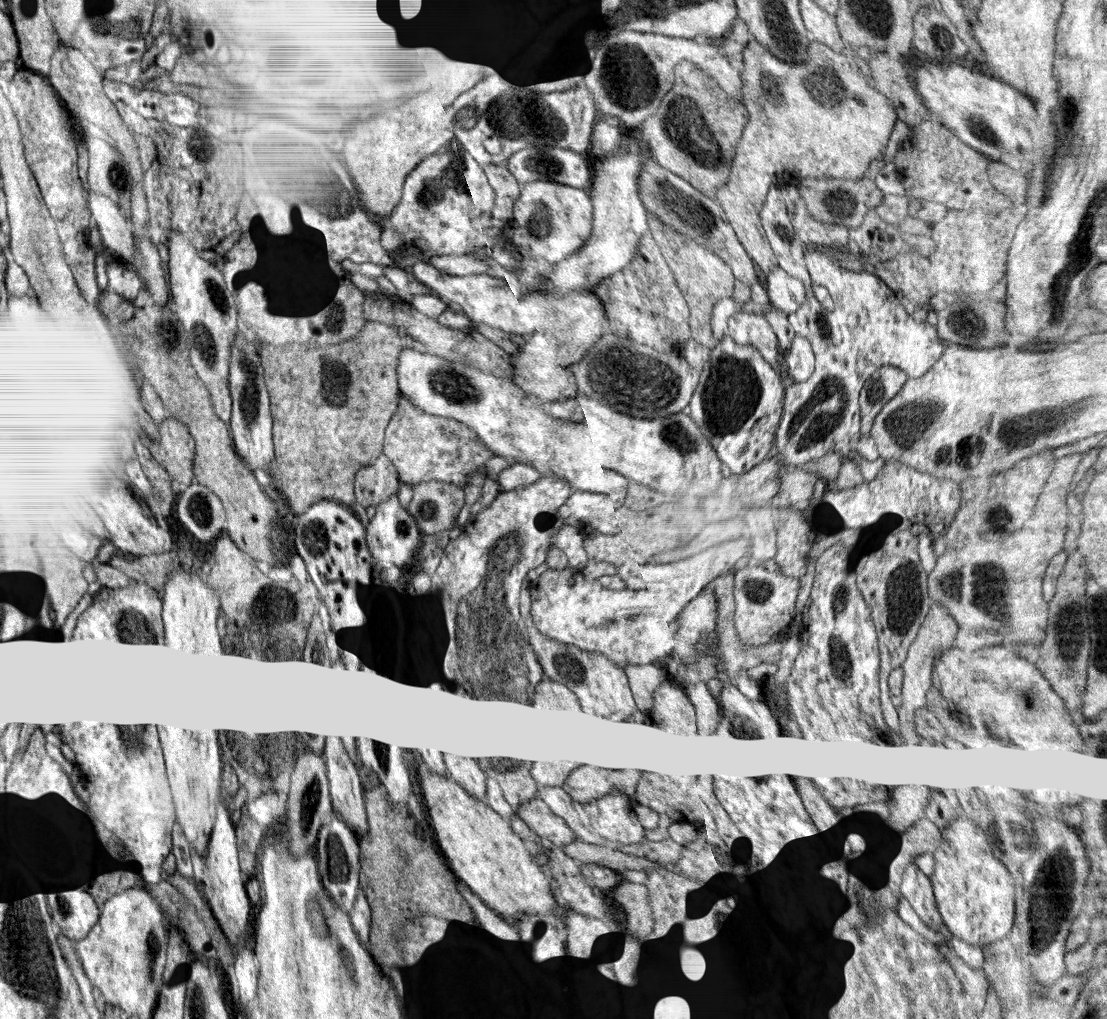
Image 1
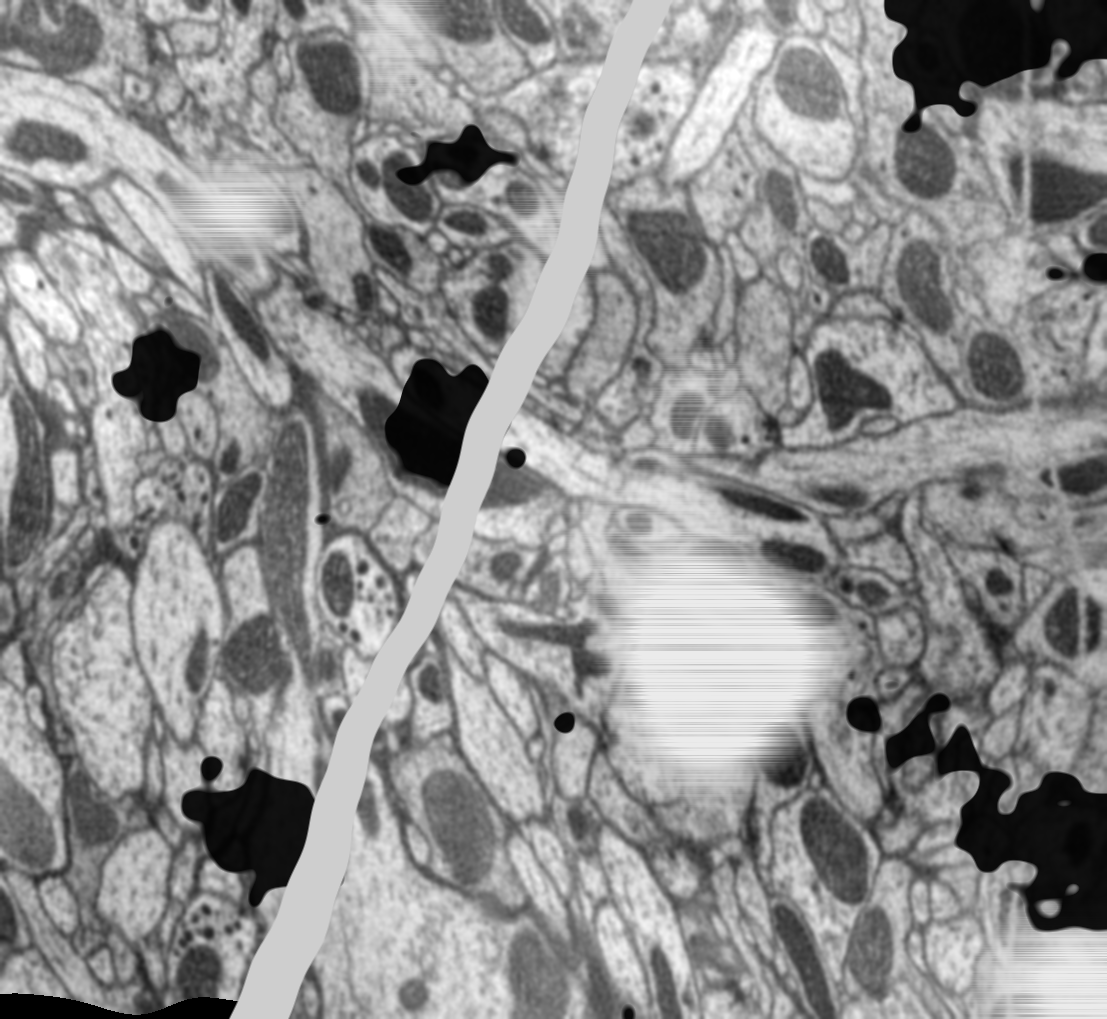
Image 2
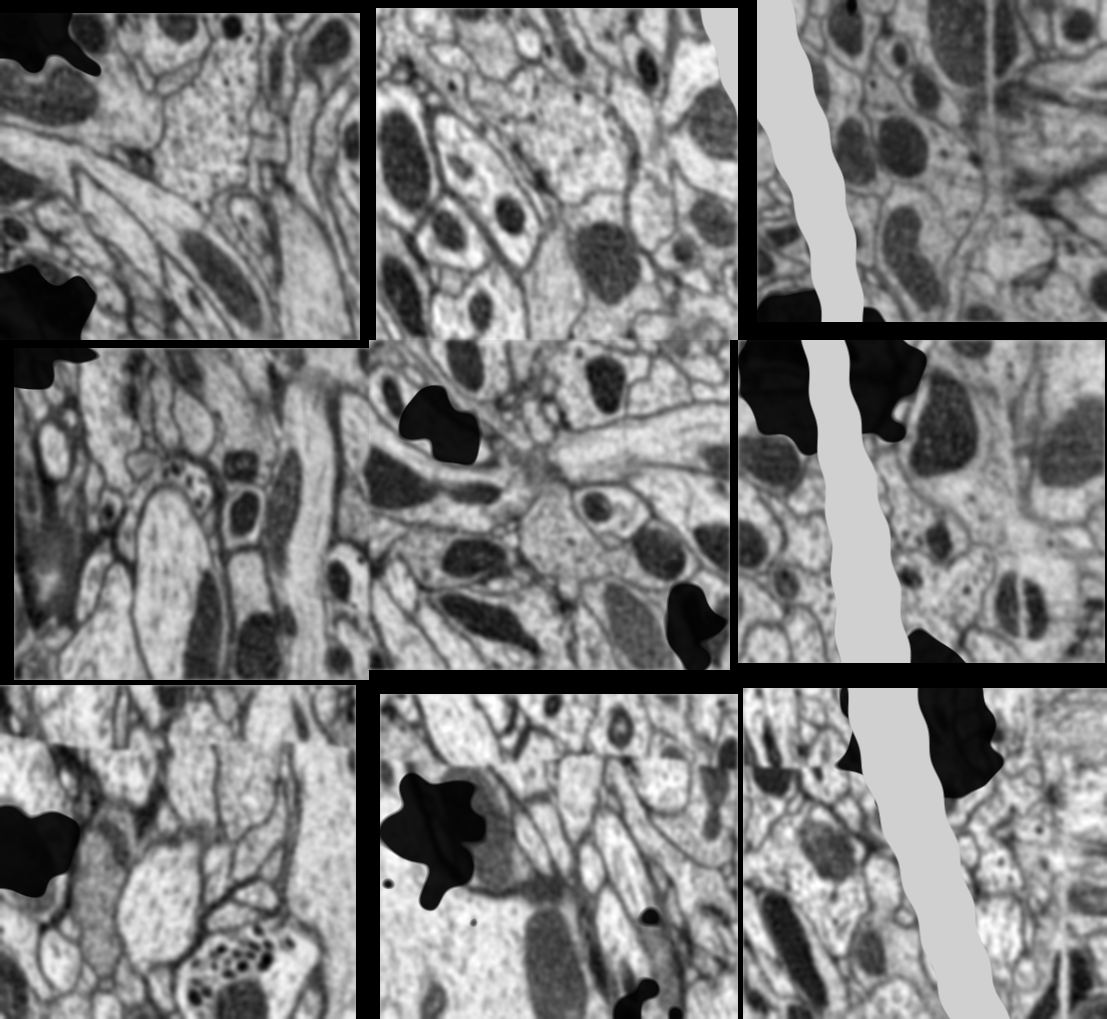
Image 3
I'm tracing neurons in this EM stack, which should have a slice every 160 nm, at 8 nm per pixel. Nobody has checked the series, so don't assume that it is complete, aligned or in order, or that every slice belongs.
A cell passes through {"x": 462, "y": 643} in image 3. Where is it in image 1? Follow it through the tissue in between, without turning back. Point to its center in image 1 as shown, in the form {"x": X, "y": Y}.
{"x": 462, "y": 767}

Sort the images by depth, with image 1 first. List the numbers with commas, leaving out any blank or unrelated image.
1, 2, 3

